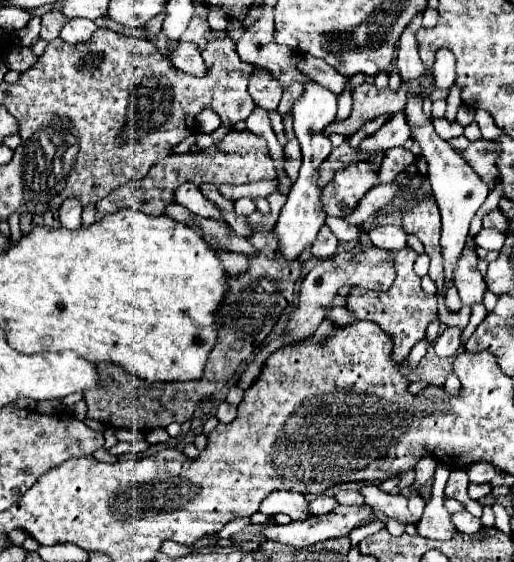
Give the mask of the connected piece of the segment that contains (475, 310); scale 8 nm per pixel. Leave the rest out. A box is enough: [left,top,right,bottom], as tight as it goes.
[462,302,488,342]

